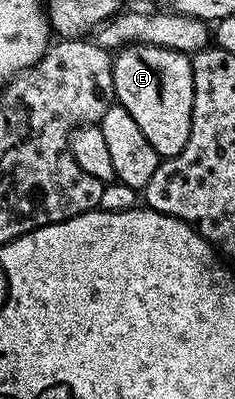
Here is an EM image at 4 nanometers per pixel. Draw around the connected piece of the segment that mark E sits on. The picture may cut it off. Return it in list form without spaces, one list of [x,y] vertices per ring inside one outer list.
[[[123,45],[113,60],[115,98],[131,112],[143,136],[162,159],[173,158],[187,144],[193,115],[193,64],[188,54],[150,45]]]

